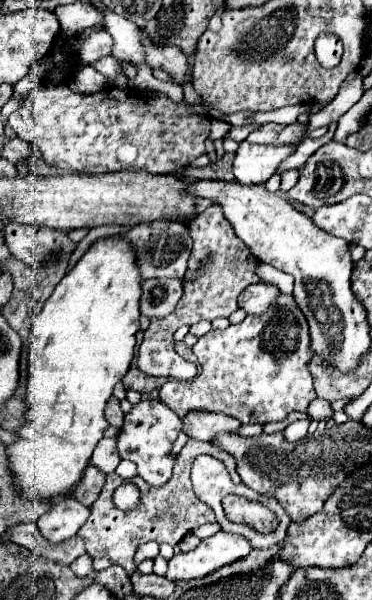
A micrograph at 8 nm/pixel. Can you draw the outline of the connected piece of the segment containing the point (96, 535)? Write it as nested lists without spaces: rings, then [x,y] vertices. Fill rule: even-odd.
[[[188,439],[188,443],[182,447],[180,455],[176,457],[176,465],[174,465],[174,475],[172,479],[162,485],[162,487],[152,487],[148,485],[142,477],[132,477],[130,481],[140,489],[142,493],[142,503],[138,505],[138,509],[130,511],[130,513],[124,513],[120,511],[114,503],[112,503],[112,493],[118,485],[124,483],[122,477],[118,477],[116,473],[110,473],[106,475],[106,483],[104,483],[104,489],[100,493],[100,497],[94,501],[94,505],[90,507],[90,517],[88,521],[80,527],[78,535],[84,539],[86,543],[86,551],[88,555],[92,555],[94,559],[94,571],[100,571],[100,569],[106,569],[106,567],[112,567],[112,565],[120,565],[126,569],[126,573],[132,573],[136,569],[134,565],[134,553],[136,549],[142,545],[142,543],[148,543],[148,541],[156,541],[156,543],[168,543],[168,545],[178,545],[182,541],[182,537],[188,533],[188,531],[194,531],[196,527],[204,525],[204,523],[216,523],[216,515],[212,511],[210,505],[204,505],[200,503],[200,499],[194,495],[194,489],[192,489],[192,481],[190,481],[190,469],[192,469],[192,463],[198,455],[202,453],[208,453],[208,455],[214,455],[214,457],[220,457],[230,475],[232,475],[232,481],[234,483],[240,483],[240,475],[236,471],[236,459],[226,453],[224,449],[220,447],[214,447],[212,443],[206,443],[206,441],[196,441],[196,439]]]

